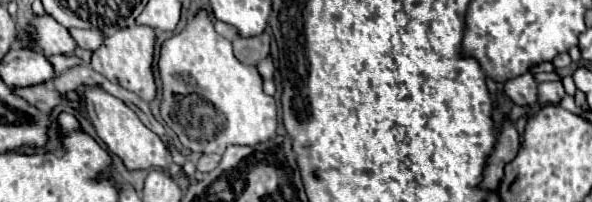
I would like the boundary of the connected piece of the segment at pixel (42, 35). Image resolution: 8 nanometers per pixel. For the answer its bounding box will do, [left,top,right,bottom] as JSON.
[34,17,76,55]

